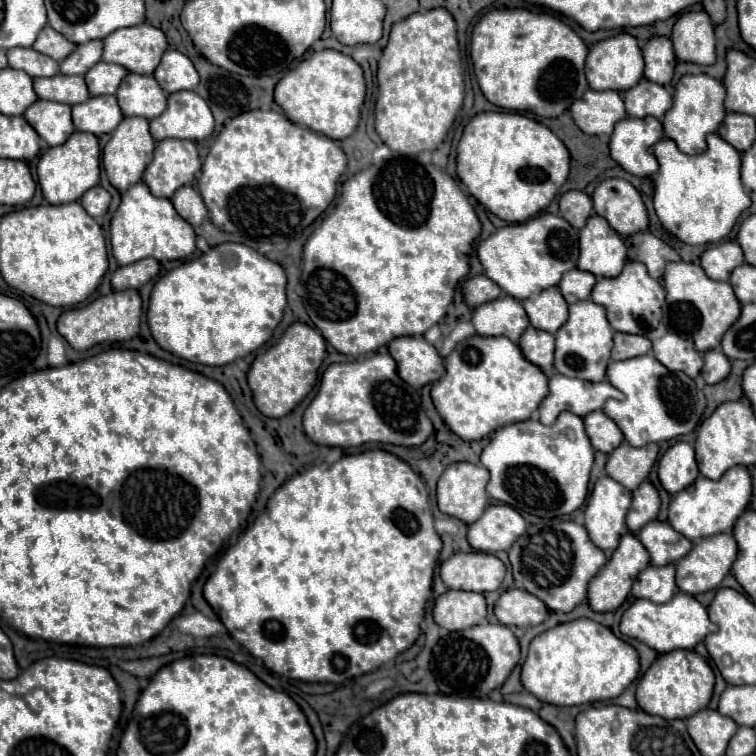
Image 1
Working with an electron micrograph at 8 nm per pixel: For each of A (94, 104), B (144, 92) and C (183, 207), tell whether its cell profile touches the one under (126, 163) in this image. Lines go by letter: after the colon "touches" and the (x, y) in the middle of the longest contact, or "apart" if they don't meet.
A: touches (117, 125)
B: touches (138, 115)
C: apart

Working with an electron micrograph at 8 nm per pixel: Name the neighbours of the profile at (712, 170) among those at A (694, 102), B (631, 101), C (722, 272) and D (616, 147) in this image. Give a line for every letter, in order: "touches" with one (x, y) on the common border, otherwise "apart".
A: touches (686, 152)
B: apart
C: touches (717, 241)
D: touches (655, 157)

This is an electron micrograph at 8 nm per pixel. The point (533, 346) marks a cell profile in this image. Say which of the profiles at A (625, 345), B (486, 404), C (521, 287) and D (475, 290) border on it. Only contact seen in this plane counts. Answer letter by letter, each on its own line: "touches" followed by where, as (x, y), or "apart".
A: apart
B: touches (531, 361)
C: apart
D: apart

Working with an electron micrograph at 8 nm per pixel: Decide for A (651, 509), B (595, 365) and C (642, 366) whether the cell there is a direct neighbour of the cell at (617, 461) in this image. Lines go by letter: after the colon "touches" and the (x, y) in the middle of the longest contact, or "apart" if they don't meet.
A: touches (640, 484)
B: apart
C: touches (641, 445)

